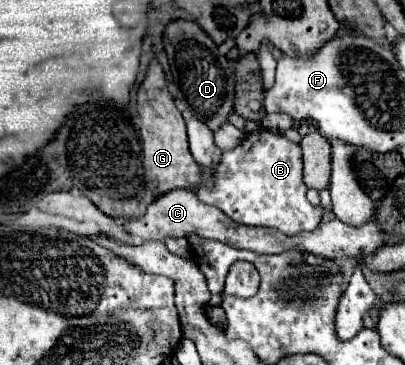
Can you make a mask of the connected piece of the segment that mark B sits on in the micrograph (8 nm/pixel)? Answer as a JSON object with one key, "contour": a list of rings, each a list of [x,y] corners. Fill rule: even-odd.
{"contour":[[[258,129],[250,133],[238,147],[224,151],[214,167],[214,185],[200,187],[196,197],[218,207],[236,223],[278,227],[286,235],[314,231],[322,223],[324,207],[312,205],[306,199],[302,179],[302,153],[298,143],[290,143],[282,133]]]}

